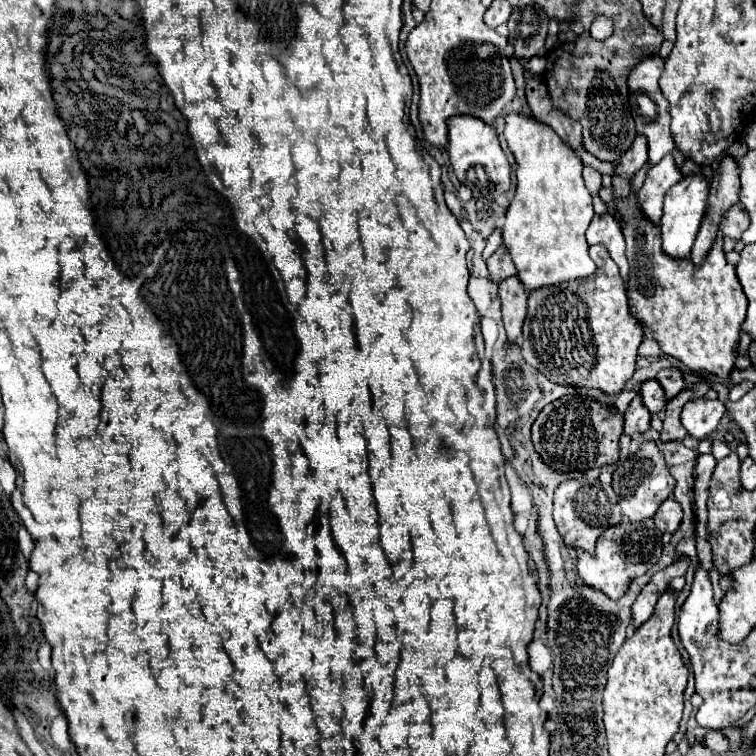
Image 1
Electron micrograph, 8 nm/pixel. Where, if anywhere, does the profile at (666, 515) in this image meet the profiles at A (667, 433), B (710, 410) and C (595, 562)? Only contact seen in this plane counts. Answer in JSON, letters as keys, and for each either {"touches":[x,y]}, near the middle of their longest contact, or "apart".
{"A":"apart","B":"apart","C":{"touches":[656,526]}}

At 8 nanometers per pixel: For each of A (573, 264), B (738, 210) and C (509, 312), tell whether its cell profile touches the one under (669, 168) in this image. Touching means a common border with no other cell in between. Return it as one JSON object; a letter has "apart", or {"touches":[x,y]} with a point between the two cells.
{"A":"apart","B":"apart","C":"apart"}

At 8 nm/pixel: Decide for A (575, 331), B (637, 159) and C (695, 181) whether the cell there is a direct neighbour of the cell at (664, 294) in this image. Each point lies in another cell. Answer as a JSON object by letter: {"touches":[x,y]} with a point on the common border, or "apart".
{"A":{"touches":[631,313]},"B":{"touches":[620,177]},"C":{"touches":[664,252]}}

